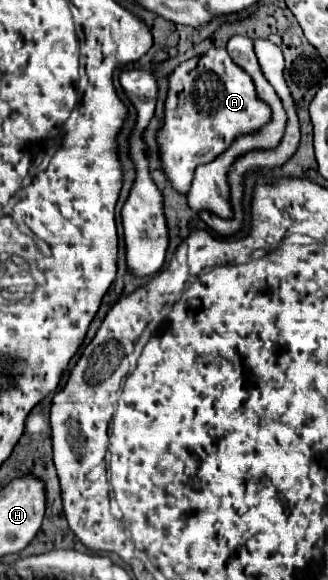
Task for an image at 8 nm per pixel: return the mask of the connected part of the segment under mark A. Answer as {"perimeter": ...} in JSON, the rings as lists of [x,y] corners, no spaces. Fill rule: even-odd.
{"perimeter":[[[212,48],[200,58],[182,62],[170,76],[166,120],[158,130],[160,158],[172,186],[186,194],[194,168],[214,160],[240,134],[256,132],[270,120],[270,108],[258,102],[252,78],[238,68],[226,48]]]}

